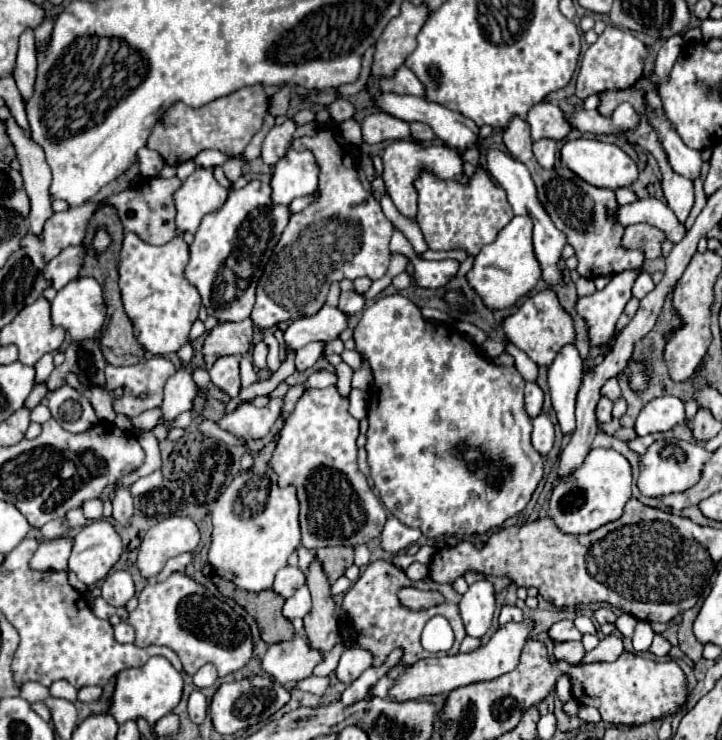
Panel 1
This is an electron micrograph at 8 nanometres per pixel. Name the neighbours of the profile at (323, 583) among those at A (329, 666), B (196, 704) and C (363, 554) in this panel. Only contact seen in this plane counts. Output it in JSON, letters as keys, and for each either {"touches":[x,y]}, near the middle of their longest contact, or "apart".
{"A":{"touches":[333,646]},"B":"apart","C":"apart"}

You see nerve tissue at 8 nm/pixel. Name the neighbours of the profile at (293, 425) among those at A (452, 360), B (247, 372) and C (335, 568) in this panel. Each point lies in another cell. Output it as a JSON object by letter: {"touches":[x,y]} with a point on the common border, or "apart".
{"A":{"touches":[380,499]},"B":"apart","C":{"touches":[336,545]}}

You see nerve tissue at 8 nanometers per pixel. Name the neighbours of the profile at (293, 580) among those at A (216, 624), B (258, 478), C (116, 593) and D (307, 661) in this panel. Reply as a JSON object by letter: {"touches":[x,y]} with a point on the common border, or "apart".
{"A":"apart","B":{"touches":[276,573]},"C":"apart","D":"apart"}

